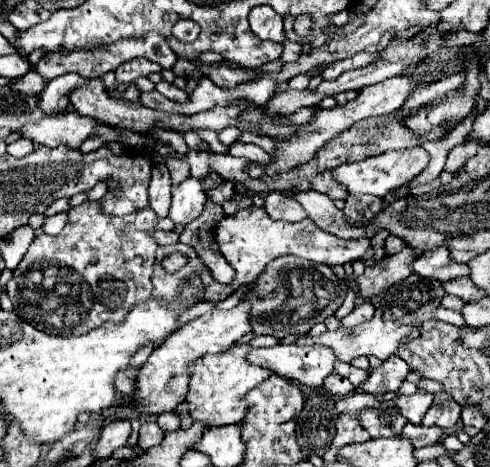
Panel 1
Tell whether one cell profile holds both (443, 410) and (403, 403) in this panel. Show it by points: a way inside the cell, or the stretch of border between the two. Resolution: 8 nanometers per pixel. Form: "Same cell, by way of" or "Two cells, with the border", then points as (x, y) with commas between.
Two cells, with the border (421, 424), (423, 417), (427, 414), (429, 407), (431, 407), (436, 398)

